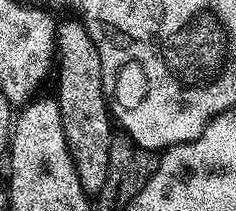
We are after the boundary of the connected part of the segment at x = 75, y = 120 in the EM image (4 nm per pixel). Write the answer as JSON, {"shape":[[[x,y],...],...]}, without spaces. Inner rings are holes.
{"shape":[[[76,16],[61,17],[56,22],[55,75],[56,73],[55,96],[59,103],[63,135],[67,135],[67,147],[71,151],[75,171],[79,171],[79,183],[86,193],[96,195],[106,180],[108,149],[115,138],[115,129],[111,124],[108,100],[97,94],[106,92],[99,51],[84,22]]]}

